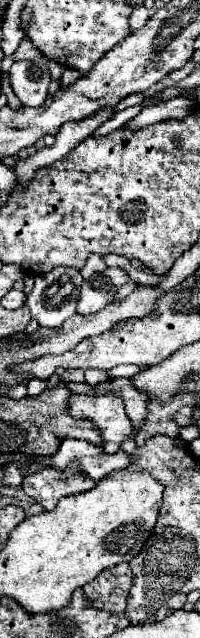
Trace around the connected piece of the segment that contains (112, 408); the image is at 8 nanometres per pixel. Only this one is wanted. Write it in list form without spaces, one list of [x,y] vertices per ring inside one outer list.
[[[114,393],[70,395],[68,413],[74,419],[86,417],[98,427],[104,453],[116,453],[120,449],[120,443],[132,433],[132,421],[124,411],[124,401],[120,395]]]

